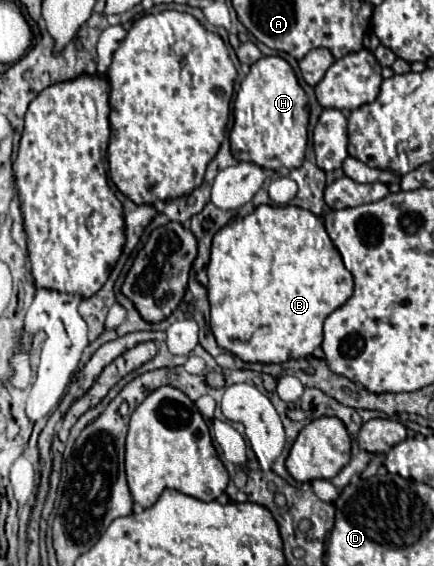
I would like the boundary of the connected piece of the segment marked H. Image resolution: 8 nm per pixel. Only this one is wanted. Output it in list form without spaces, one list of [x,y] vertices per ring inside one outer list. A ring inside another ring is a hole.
[[[279,55],[261,57],[241,81],[233,103],[231,153],[239,161],[251,161],[265,169],[295,169],[303,163],[307,148],[309,107],[293,67]]]

